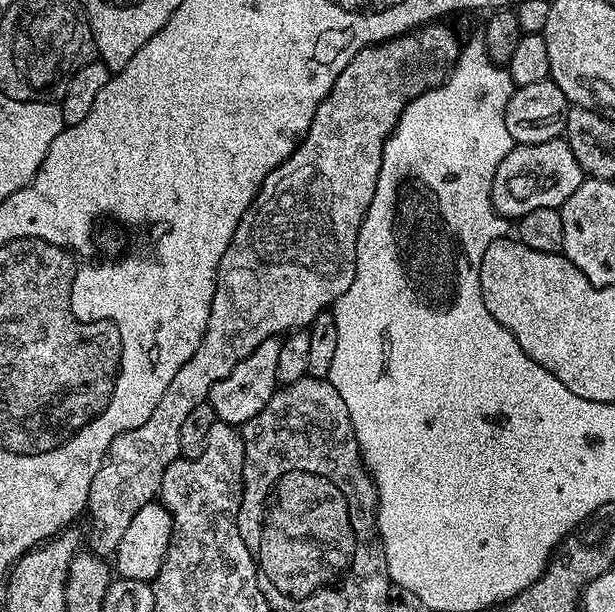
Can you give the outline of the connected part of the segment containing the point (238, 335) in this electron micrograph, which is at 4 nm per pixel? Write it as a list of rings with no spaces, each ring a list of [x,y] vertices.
[[[427,24],[401,38],[372,44],[357,52],[357,56],[345,64],[345,72],[337,76],[329,96],[321,100],[306,136],[300,138],[294,152],[280,166],[265,176],[257,196],[241,216],[229,248],[225,248],[225,256],[221,256],[213,304],[197,352],[193,352],[188,362],[181,364],[177,376],[173,376],[169,388],[165,388],[165,396],[161,396],[157,408],[153,408],[153,416],[149,416],[141,428],[133,428],[109,444],[101,468],[97,468],[97,476],[93,476],[86,509],[86,513],[91,514],[90,553],[114,555],[133,516],[137,516],[145,504],[156,501],[165,468],[180,457],[181,424],[197,404],[207,401],[207,393],[213,384],[229,376],[235,365],[249,357],[265,340],[310,327],[313,319],[335,303],[349,284],[353,284],[357,236],[377,188],[387,137],[395,131],[399,115],[408,102],[440,85],[459,61],[461,41],[443,25],[447,24]]]

